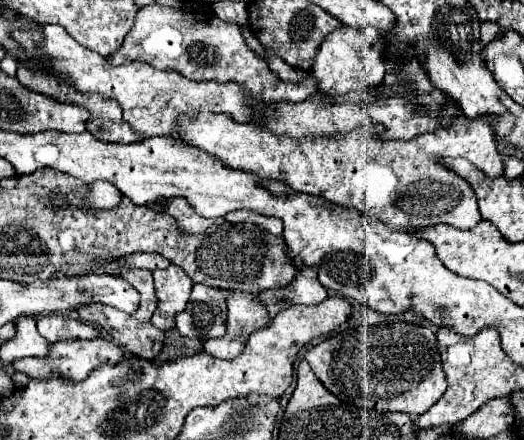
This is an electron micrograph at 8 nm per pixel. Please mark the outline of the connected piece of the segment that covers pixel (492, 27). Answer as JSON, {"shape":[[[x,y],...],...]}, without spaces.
{"shape":[[[481,22],[481,44],[489,44],[495,36],[499,36],[503,32],[503,28],[499,28],[497,24],[491,22]]]}

